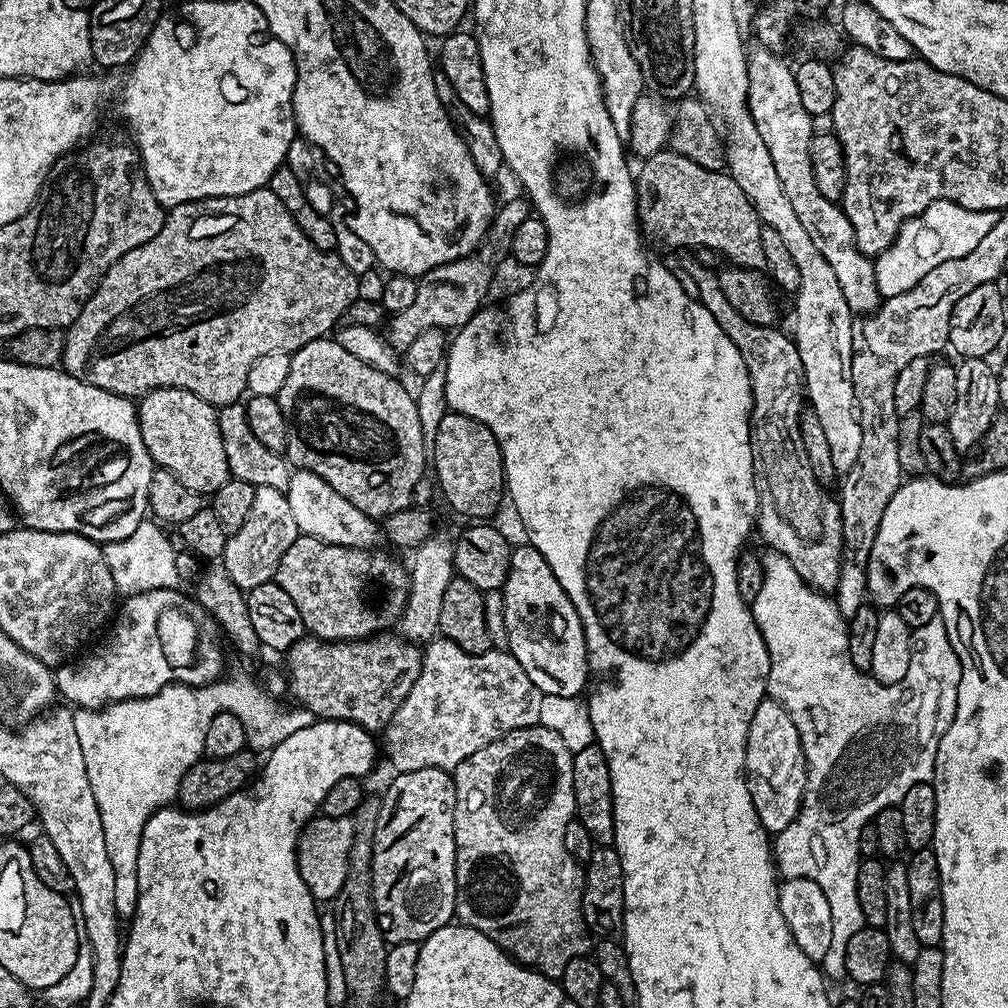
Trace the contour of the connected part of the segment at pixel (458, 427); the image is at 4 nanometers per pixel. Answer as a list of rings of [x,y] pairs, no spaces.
[[[448,411],[438,422],[436,437],[430,442],[430,460],[436,463],[435,479],[438,481],[439,491],[444,491],[448,504],[456,512],[481,512],[481,517],[492,518],[500,508],[500,503],[505,503],[506,489],[504,486],[504,460],[500,456],[500,447],[494,434],[482,422],[470,418],[466,414]]]

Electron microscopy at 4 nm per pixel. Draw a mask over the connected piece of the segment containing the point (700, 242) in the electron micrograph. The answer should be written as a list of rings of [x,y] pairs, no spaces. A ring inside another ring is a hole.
[[[663,150],[654,153],[645,159],[634,176],[636,185],[636,218],[640,222],[643,235],[656,240],[661,240],[664,244],[669,244],[672,248],[694,248],[701,250],[704,248],[720,253],[721,257],[728,256],[733,265],[741,269],[764,268],[766,254],[762,252],[762,230],[764,225],[760,223],[760,215],[754,210],[750,198],[742,194],[742,186],[734,182],[734,178],[728,175],[727,171],[715,172],[706,170],[698,166],[698,162],[690,162],[682,154],[671,150]]]

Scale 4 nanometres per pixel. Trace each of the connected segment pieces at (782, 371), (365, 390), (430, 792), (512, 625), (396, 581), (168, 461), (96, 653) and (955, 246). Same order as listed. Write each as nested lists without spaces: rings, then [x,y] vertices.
[[[690,258],[684,264],[683,275],[696,283],[695,295],[701,304],[710,310],[716,325],[726,330],[729,340],[738,346],[742,358],[748,367],[750,382],[752,383],[752,465],[756,475],[756,492],[760,511],[758,513],[758,536],[768,543],[767,547],[774,552],[781,552],[786,558],[790,558],[790,566],[798,570],[803,580],[825,594],[835,593],[840,577],[840,562],[845,555],[844,531],[842,530],[842,518],[840,506],[835,499],[827,496],[825,485],[814,478],[814,470],[810,470],[810,458],[806,458],[806,450],[802,446],[802,434],[800,433],[800,410],[802,397],[805,395],[804,367],[802,358],[796,349],[796,341],[791,335],[779,332],[779,327],[758,326],[754,322],[748,322],[726,302],[726,294],[722,294],[717,273],[699,263],[696,258]]]
[[[325,338],[306,342],[306,346],[302,346],[296,352],[291,353],[290,372],[286,377],[286,382],[283,383],[282,388],[278,390],[275,396],[282,414],[290,425],[286,449],[288,464],[293,469],[318,474],[318,478],[322,478],[334,491],[342,494],[342,498],[346,498],[346,502],[358,506],[358,510],[362,510],[367,516],[373,518],[383,518],[413,507],[414,486],[417,485],[420,478],[426,475],[426,468],[424,468],[424,460],[426,464],[426,441],[422,422],[418,422],[416,398],[411,391],[408,393],[398,381],[399,379],[396,376],[390,376],[382,370],[374,370],[374,366],[366,366],[366,362],[354,358],[354,354],[350,354],[350,350],[342,350],[342,346],[334,338]]]
[[[423,768],[393,775],[384,800],[379,801],[376,833],[372,839],[372,893],[378,926],[389,945],[422,942],[434,930],[453,923],[456,914],[456,782],[451,771]]]
[[[521,544],[521,548],[513,547],[510,570],[502,589],[509,638],[507,651],[526,670],[526,678],[545,696],[579,697],[590,677],[588,647],[578,610],[574,610],[574,602],[570,602],[558,578],[554,578],[554,570],[550,570],[544,556],[538,554],[534,545]]]
[[[300,534],[296,541],[290,546],[284,554],[282,554],[281,562],[276,567],[276,575],[274,577],[274,583],[278,586],[282,586],[282,590],[286,590],[286,594],[290,594],[290,599],[294,602],[294,606],[298,606],[298,614],[302,614],[302,622],[305,629],[311,635],[315,636],[318,640],[326,640],[329,642],[335,641],[337,638],[355,638],[358,640],[367,640],[368,637],[377,634],[384,634],[389,631],[388,628],[397,623],[400,617],[404,614],[404,607],[408,601],[408,586],[410,583],[410,572],[407,567],[404,568],[395,560],[392,556],[387,556],[386,553],[380,552],[376,556],[377,549],[371,548],[347,548],[346,546],[338,546],[337,544],[327,544],[322,542],[318,538],[313,536],[306,536]]]
[[[156,388],[138,400],[142,438],[153,465],[170,470],[190,490],[201,494],[217,492],[230,479],[217,413],[198,394],[181,388]]]
[[[159,588],[136,592],[119,605],[115,624],[108,641],[98,645],[85,660],[73,658],[55,669],[56,691],[69,700],[65,700],[69,705],[107,708],[119,700],[153,696],[168,684],[203,686],[221,679],[222,632],[207,610],[184,590]]]
[[[939,200],[926,209],[921,216],[915,216],[900,225],[896,241],[875,261],[876,286],[881,297],[897,296],[899,292],[910,290],[934,266],[952,260],[958,250],[967,250],[978,246],[990,230],[994,230],[998,216],[994,212],[982,210],[966,210],[966,206],[958,206],[949,200]]]

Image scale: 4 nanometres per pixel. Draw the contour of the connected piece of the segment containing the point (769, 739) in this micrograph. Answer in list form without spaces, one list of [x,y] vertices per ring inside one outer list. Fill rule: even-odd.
[[[765,698],[754,710],[750,730],[746,738],[746,762],[744,775],[748,777],[750,798],[762,826],[770,834],[786,830],[796,821],[808,781],[808,763],[802,750],[802,742],[790,714],[777,700]]]

